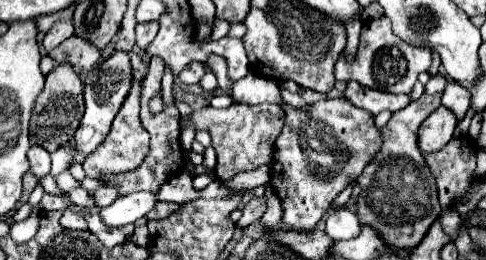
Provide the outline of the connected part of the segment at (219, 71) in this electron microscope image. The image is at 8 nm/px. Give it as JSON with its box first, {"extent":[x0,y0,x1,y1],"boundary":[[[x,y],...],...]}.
{"extent":[206,54,232,90],"boundary":[[[216,54],[210,56],[208,62],[206,62],[206,66],[214,72],[214,76],[216,76],[216,80],[218,80],[218,86],[220,86],[222,90],[232,88],[230,80],[228,80],[228,74],[226,74],[226,60],[224,60],[222,56],[216,56]]]}

